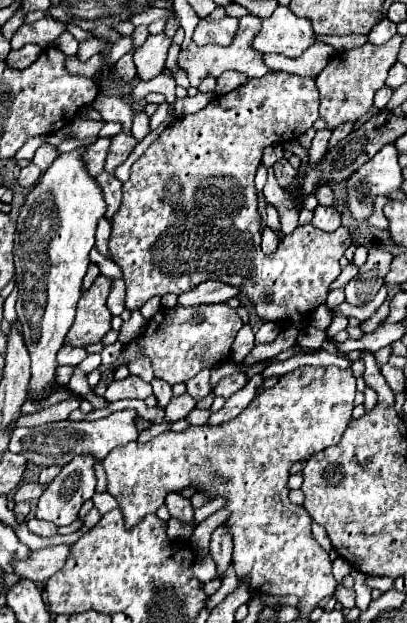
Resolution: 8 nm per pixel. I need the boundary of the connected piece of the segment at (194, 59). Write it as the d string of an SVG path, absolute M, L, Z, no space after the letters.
M243 16L239 18L239 28L235 32L235 38L229 46L217 46L217 44L205 44L205 46L197 46L195 42L191 42L185 50L179 52L179 60L177 60L177 66L181 70L187 72L189 76L189 82L191 86L199 86L201 80L205 80L207 76L221 76L225 70L237 70L237 72L243 72L251 78L261 78L269 72L269 68L265 66L265 62L261 60L261 54L257 50L251 50L251 40L255 38L255 34L259 32L259 26L261 26L261 18L257 16Z

